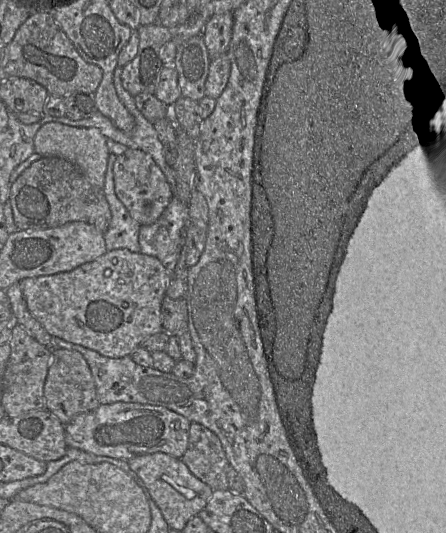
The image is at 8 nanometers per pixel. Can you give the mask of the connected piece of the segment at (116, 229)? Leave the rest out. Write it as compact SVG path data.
M109 154L104 182L104 193L112 214L110 225L104 233L106 249L109 251L124 248L132 252L140 252L139 230L141 224L131 217L115 193L113 166L117 156Z

